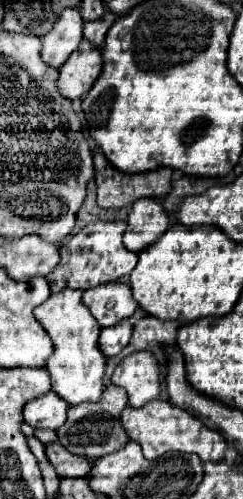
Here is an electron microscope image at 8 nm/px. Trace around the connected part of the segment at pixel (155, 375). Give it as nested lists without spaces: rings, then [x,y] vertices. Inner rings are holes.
[[[135,352],[121,360],[111,382],[125,388],[131,408],[141,408],[149,400],[159,398],[159,364],[151,352]]]

